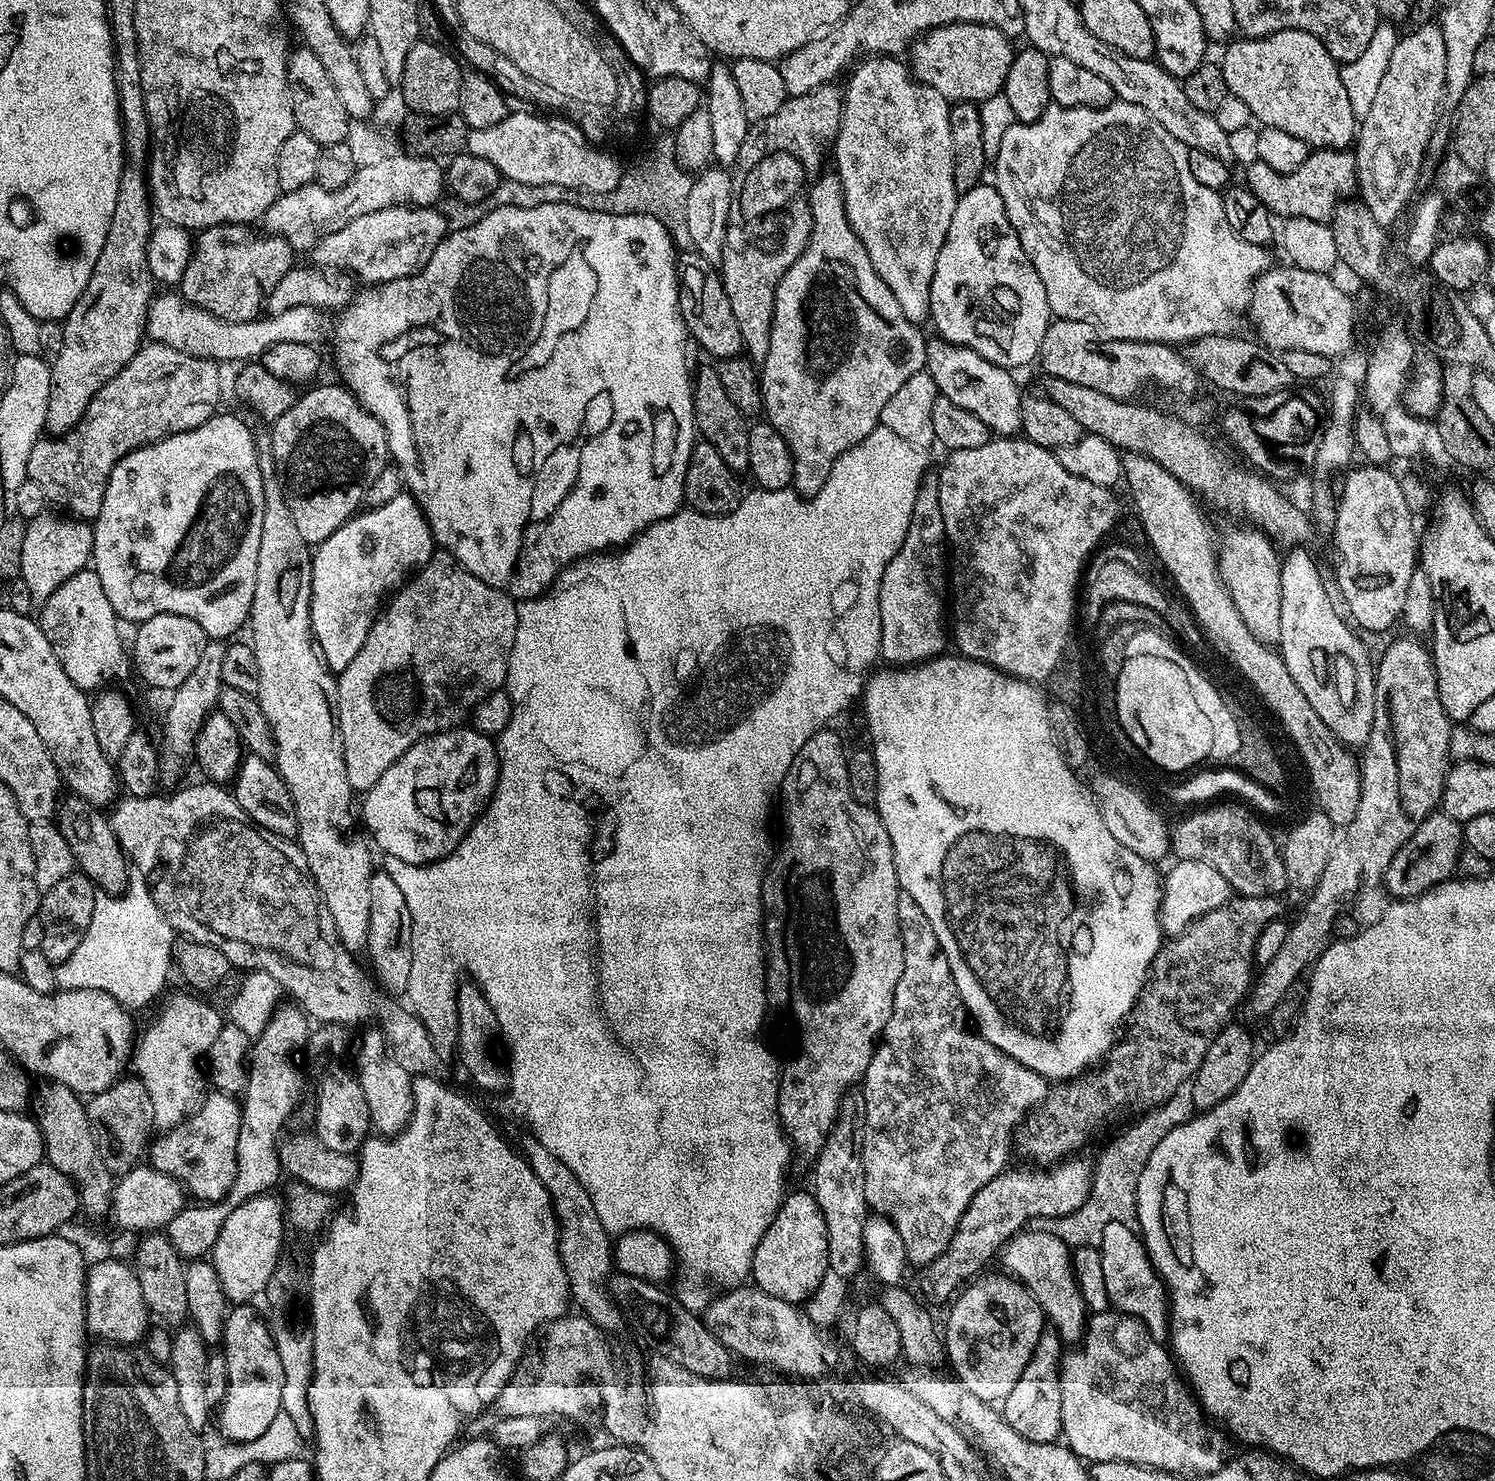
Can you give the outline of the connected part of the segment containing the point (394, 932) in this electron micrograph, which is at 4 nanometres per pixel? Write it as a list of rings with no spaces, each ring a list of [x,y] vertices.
[[[383,870],[373,871],[370,878],[370,930],[366,957],[372,963],[380,984],[388,992],[407,993],[412,965],[412,919],[406,910],[406,897],[394,878]]]

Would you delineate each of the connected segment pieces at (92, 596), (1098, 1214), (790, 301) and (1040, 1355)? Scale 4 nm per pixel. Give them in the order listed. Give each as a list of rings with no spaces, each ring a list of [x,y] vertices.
[[[84,567],[67,578],[50,594],[49,600],[39,609],[38,623],[58,662],[62,662],[62,670],[70,674],[70,682],[85,694],[95,693],[111,685],[108,684],[111,680],[130,672],[130,652],[126,640],[124,644],[120,637],[121,625],[116,611],[110,606],[110,598],[106,598],[106,590],[102,590],[102,578],[98,578],[91,567]]]
[[[1191,1083],[1178,1086],[1178,1090],[1174,1090],[1174,1094],[1170,1094],[1166,1102],[1143,1118],[1137,1119],[1140,1121],[1133,1128],[1126,1129],[1101,1154],[1100,1161],[1097,1159],[1094,1164],[1092,1189],[1086,1202],[1069,1216],[1058,1216],[1054,1220],[1047,1221],[1047,1231],[1054,1233],[1064,1244],[1078,1249],[1099,1245],[1102,1230],[1106,1230],[1110,1222],[1131,1221],[1136,1214],[1138,1178],[1142,1178],[1142,1170],[1146,1162],[1150,1162],[1150,1154],[1154,1154],[1154,1146],[1158,1146],[1158,1142],[1162,1142],[1162,1138],[1166,1138],[1170,1130],[1191,1120],[1196,1111]]]
[[[836,174],[831,175],[817,176],[816,183],[810,189],[812,233],[808,239],[808,245],[804,247],[794,264],[786,270],[782,282],[778,282],[776,287],[776,301],[770,326],[770,350],[758,372],[760,393],[764,399],[763,415],[768,415],[765,416],[767,423],[772,424],[774,430],[778,430],[778,434],[782,434],[782,438],[786,438],[786,446],[790,446],[790,454],[794,458],[791,487],[805,498],[818,494],[818,490],[822,490],[822,486],[826,486],[826,478],[840,455],[853,448],[858,442],[862,442],[862,438],[866,438],[874,429],[881,427],[882,406],[886,406],[886,402],[890,402],[890,397],[910,378],[914,378],[914,374],[925,371],[926,350],[928,349],[926,336],[920,333],[921,329],[914,322],[910,322],[910,318],[906,318],[906,314],[902,314],[902,306],[898,306],[898,298],[894,298],[894,294],[890,294],[890,286],[886,286],[886,282],[882,282],[882,278],[878,278],[878,274],[874,270],[874,262],[870,262],[870,258],[866,254],[866,246],[862,246],[858,234],[854,234],[854,230],[850,226],[850,218],[846,218],[844,191],[840,185],[840,177]]]
[[[1046,1330],[1038,1338],[1038,1346],[1034,1346],[1034,1354],[1030,1354],[1030,1362],[1026,1362],[1026,1370],[1022,1370],[1022,1378],[1006,1394],[1002,1402],[1002,1415],[1010,1426],[1022,1434],[1030,1442],[1039,1444],[1055,1444],[1062,1436],[1062,1386],[1060,1385],[1060,1362],[1062,1359],[1062,1341],[1060,1333]]]

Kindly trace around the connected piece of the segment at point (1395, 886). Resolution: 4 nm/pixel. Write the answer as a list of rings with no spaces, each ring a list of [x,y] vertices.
[[[1443,810],[1431,812],[1424,821],[1414,830],[1414,834],[1394,854],[1388,869],[1384,871],[1383,887],[1388,887],[1388,892],[1396,900],[1413,900],[1415,896],[1421,896],[1423,892],[1428,892],[1432,888],[1437,888],[1446,880],[1453,879],[1456,872],[1456,863],[1460,853],[1464,848],[1464,830],[1461,821],[1450,818]]]

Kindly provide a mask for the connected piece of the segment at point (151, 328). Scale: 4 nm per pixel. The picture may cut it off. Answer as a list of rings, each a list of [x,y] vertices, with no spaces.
[[[175,291],[162,292],[161,296],[160,293],[153,295],[152,305],[148,308],[147,339],[203,360],[252,362],[263,357],[270,346],[278,346],[278,342],[306,342],[320,346],[330,336],[329,325],[324,325],[325,313],[318,308],[290,306],[290,310],[264,314],[254,320],[223,320],[196,304],[187,303]]]

